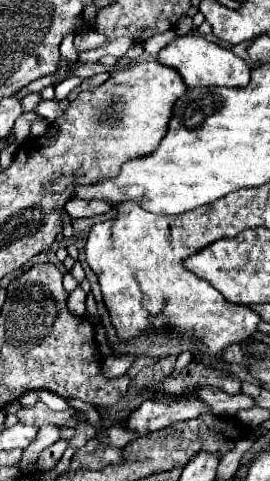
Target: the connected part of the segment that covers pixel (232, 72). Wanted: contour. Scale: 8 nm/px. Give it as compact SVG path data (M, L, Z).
M178 37L170 45L166 45L158 53L158 61L176 69L182 77L182 81L194 89L194 87L246 87L250 83L250 67L246 61L236 57L232 51L220 47L214 41L208 41L206 37Z

